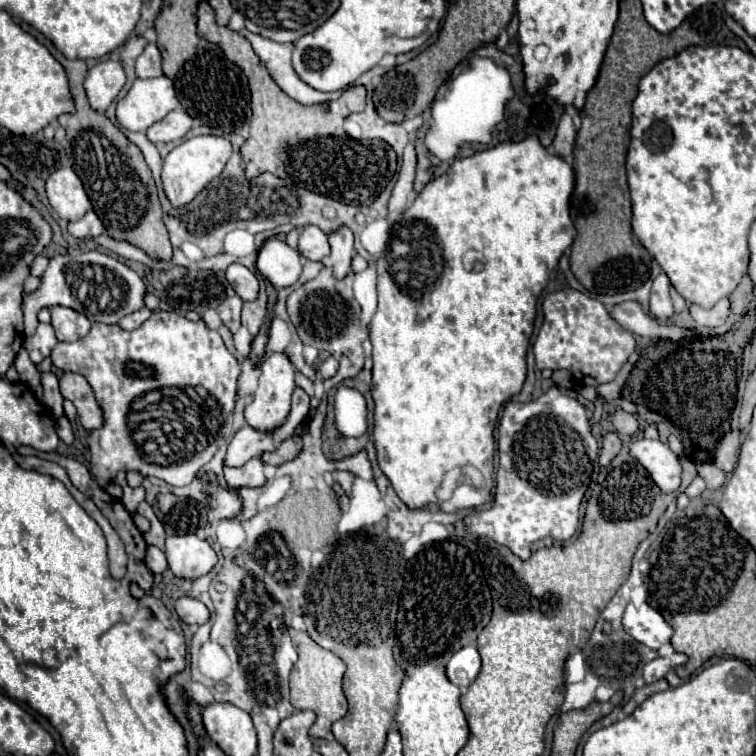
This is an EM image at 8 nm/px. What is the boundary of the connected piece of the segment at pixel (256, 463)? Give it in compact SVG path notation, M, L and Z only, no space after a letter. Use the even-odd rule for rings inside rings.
M259 458L249 460L243 468L225 468L225 480L229 488L259 488L265 484L263 462Z

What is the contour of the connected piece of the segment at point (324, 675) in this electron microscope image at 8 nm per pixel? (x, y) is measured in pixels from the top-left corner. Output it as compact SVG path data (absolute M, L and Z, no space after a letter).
M291 628L289 634L299 654L299 660L291 670L291 704L297 710L313 710L317 714L317 720L311 726L309 734L313 738L325 738L331 732L333 722L341 720L347 714L347 700L341 688L341 680L345 674L345 662L337 654L313 642L307 632L299 632Z

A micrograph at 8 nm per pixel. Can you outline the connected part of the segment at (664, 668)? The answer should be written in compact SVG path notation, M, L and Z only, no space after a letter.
M659 656L659 658L651 660L649 664L645 664L645 668L643 668L643 680L645 680L647 684L657 682L657 680L665 678L671 668L673 668L671 658L661 658L661 656Z

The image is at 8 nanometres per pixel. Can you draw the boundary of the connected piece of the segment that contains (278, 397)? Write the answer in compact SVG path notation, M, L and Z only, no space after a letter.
M271 354L265 364L263 364L263 372L259 376L259 388L255 392L253 402L245 408L245 422L257 430L257 432L275 432L277 428L281 428L289 416L291 410L291 394L295 388L293 382L295 376L295 368L289 362L289 358L285 354Z

